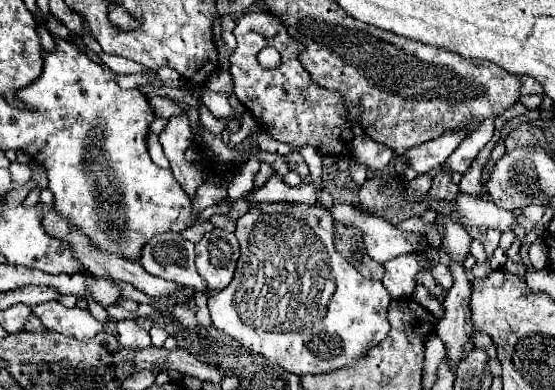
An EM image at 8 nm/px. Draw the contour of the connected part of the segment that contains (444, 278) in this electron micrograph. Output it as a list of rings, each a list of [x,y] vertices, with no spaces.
[[[438,263],[438,265],[434,265],[432,269],[430,269],[430,273],[432,273],[432,277],[448,291],[450,287],[452,287],[452,275],[450,275],[450,271],[448,271],[448,267],[446,265],[442,265],[442,263]]]

